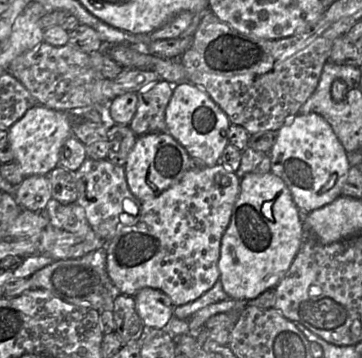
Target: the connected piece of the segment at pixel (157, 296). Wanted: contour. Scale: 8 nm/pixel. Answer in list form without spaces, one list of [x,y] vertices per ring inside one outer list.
[[[145,287],[134,296],[136,311],[147,328],[167,329],[174,306],[160,290]]]

